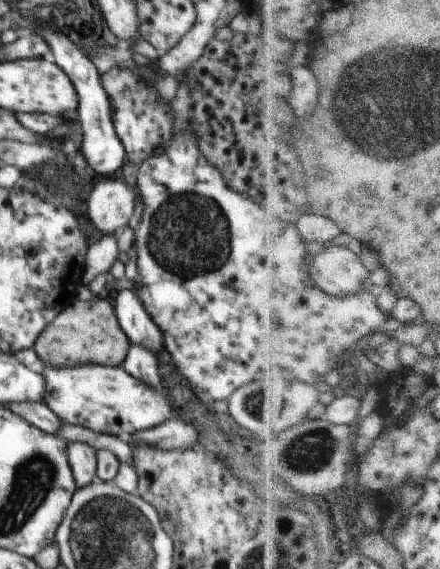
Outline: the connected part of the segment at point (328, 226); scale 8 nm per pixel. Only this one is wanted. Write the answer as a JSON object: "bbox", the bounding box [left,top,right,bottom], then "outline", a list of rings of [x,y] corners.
{"bbox":[297,214,343,245],"outline":[[[305,214],[297,225],[308,243],[322,242],[329,245],[343,233],[343,228],[335,220],[317,214]]]}

